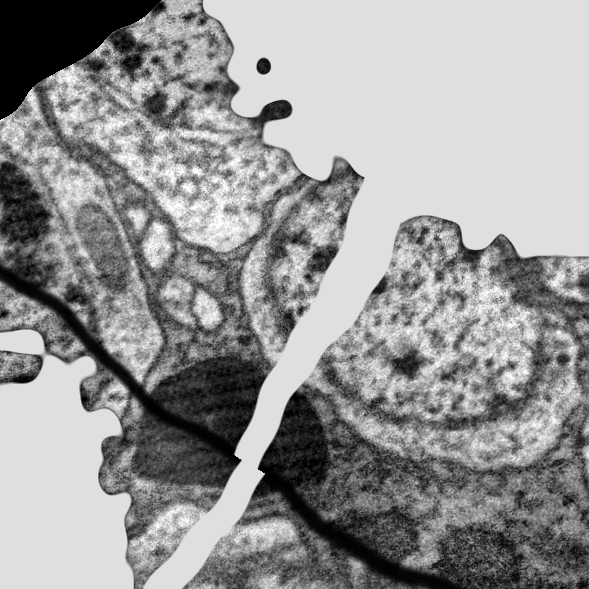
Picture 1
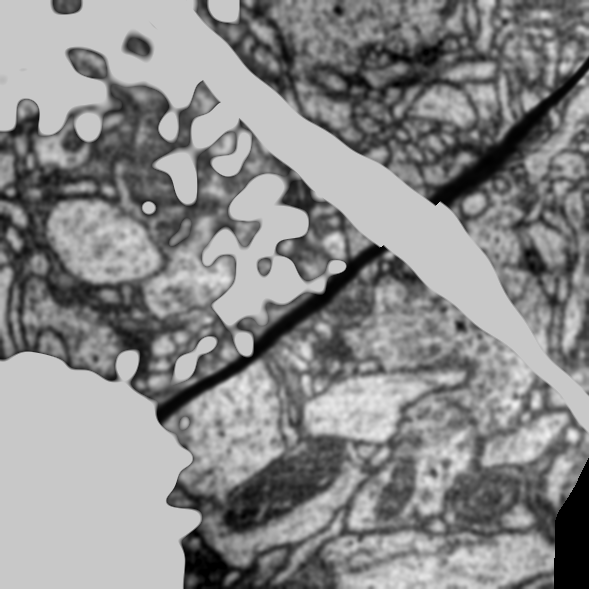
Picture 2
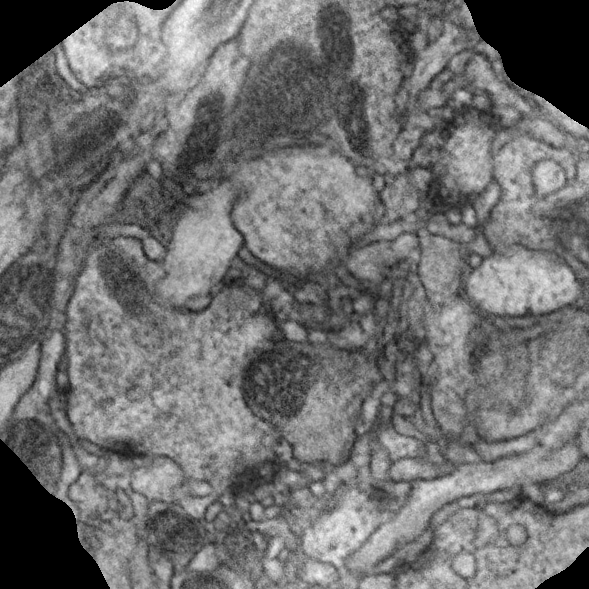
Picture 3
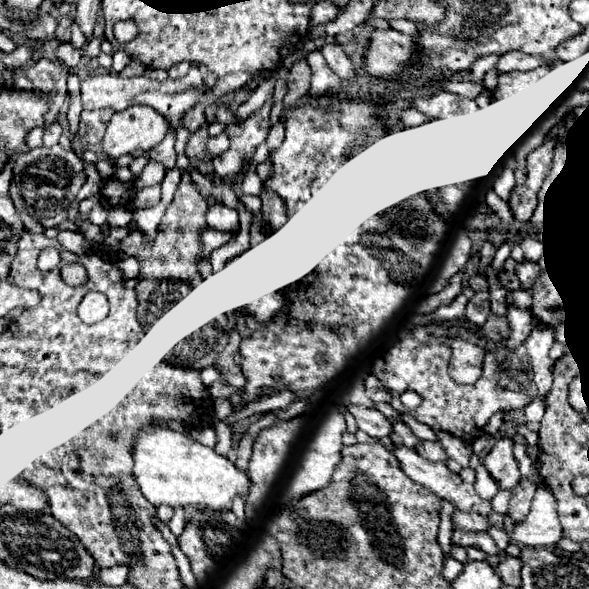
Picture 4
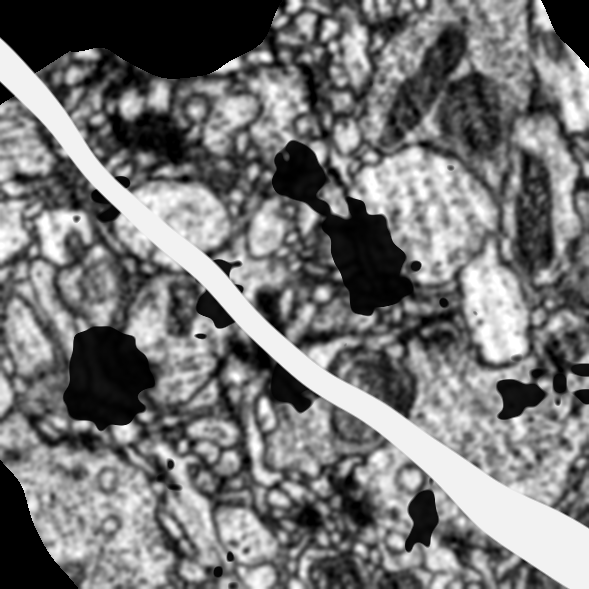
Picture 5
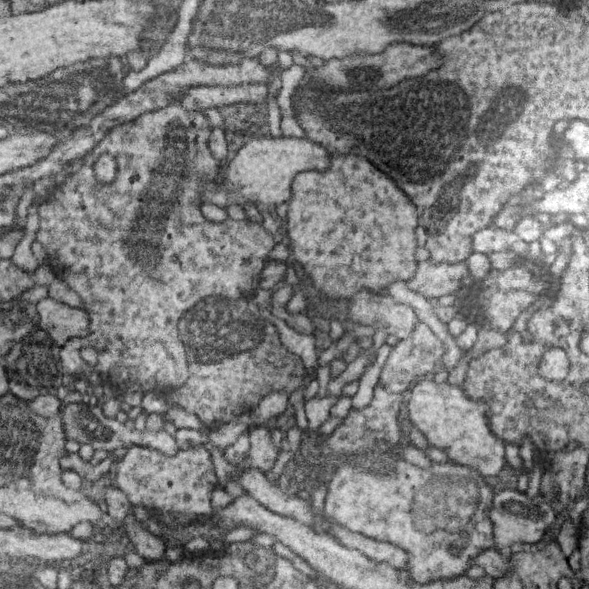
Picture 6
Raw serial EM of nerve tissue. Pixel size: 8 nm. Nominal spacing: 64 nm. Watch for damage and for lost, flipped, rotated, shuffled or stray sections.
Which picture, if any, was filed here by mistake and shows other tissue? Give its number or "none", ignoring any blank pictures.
1

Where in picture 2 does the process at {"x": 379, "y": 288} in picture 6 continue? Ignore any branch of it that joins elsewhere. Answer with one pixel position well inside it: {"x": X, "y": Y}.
{"x": 212, "y": 428}

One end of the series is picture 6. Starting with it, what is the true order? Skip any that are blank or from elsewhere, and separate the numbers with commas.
6, 3, 5, 4, 2

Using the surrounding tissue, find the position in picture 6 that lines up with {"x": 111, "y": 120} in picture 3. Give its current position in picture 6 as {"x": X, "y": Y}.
{"x": 276, "y": 22}

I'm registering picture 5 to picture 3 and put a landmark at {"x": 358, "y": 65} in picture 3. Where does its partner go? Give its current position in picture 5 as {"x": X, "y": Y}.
{"x": 415, "y": 65}

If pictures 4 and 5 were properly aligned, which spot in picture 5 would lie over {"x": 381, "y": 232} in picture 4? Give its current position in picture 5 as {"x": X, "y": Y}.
{"x": 168, "y": 324}

